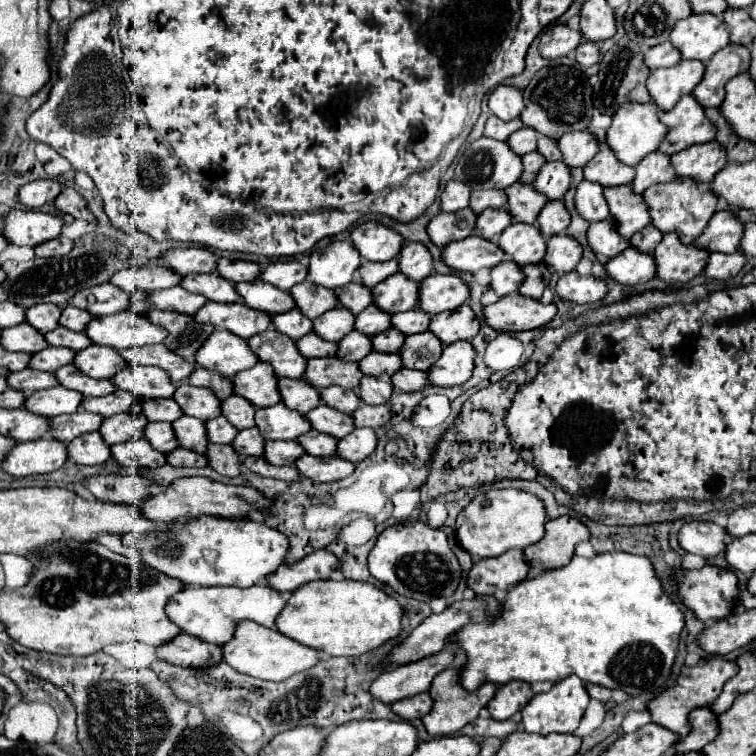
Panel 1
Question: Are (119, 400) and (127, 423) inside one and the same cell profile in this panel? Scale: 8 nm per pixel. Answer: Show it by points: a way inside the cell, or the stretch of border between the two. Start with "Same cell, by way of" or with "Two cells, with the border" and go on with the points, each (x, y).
Two cells, with the border (102, 419), (109, 418), (109, 416), (116, 416), (117, 414), (133, 412)

